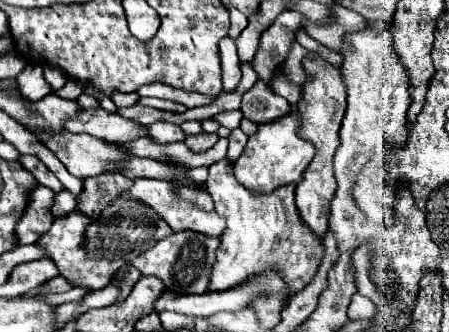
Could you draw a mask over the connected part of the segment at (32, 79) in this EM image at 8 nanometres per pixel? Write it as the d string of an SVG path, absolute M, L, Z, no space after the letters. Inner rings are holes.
M28 64L16 79L22 97L30 101L38 101L52 92L51 86L43 76L40 65Z

